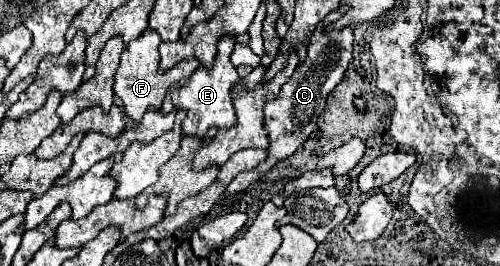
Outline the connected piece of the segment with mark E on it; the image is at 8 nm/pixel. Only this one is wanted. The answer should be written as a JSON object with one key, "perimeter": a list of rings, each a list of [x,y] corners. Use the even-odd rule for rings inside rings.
{"perimeter":[[[223,37],[217,45],[217,55],[215,55],[215,63],[211,69],[199,67],[187,81],[177,83],[173,89],[169,89],[163,105],[161,105],[161,113],[171,113],[171,111],[187,111],[187,117],[183,119],[183,135],[197,135],[197,137],[205,137],[209,133],[209,129],[231,129],[235,125],[235,109],[233,109],[233,99],[231,99],[231,85],[239,79],[233,63],[231,63],[231,51],[235,47],[235,37]]]}

